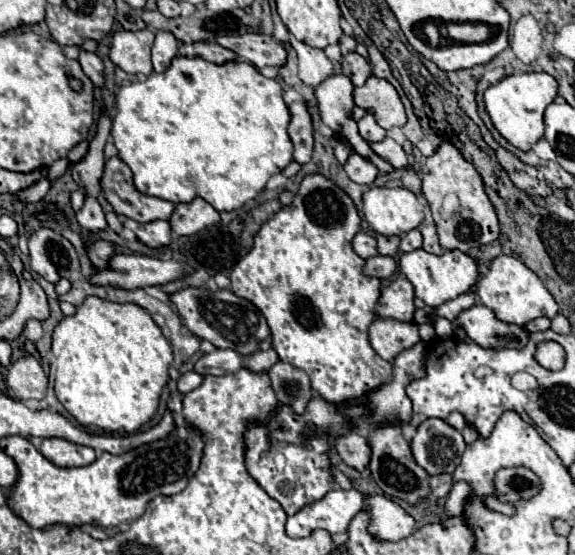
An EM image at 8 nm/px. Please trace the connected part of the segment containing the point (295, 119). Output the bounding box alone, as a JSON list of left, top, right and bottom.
[286,100,312,164]

